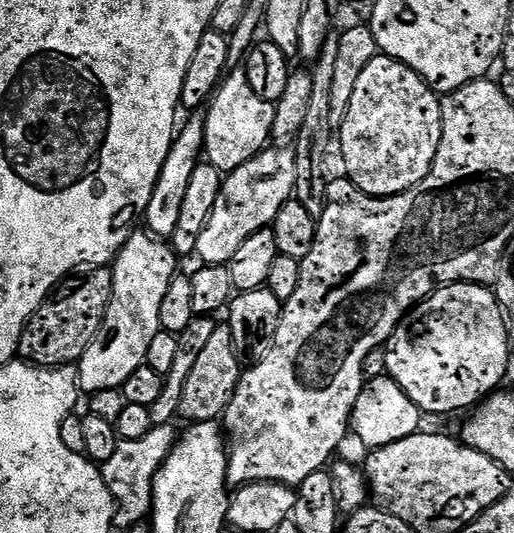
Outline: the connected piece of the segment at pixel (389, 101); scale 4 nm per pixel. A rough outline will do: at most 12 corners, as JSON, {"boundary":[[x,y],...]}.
{"boundary":[[378,53],[338,127],[362,193],[409,191],[434,165],[441,96]]}

